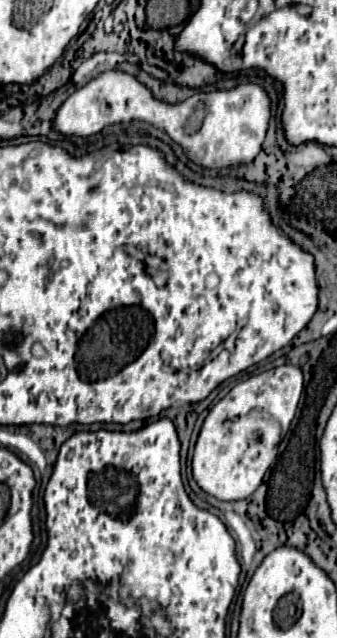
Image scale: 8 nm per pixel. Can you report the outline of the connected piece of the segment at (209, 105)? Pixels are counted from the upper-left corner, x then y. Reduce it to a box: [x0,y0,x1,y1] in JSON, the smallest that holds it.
[54,70,272,168]

